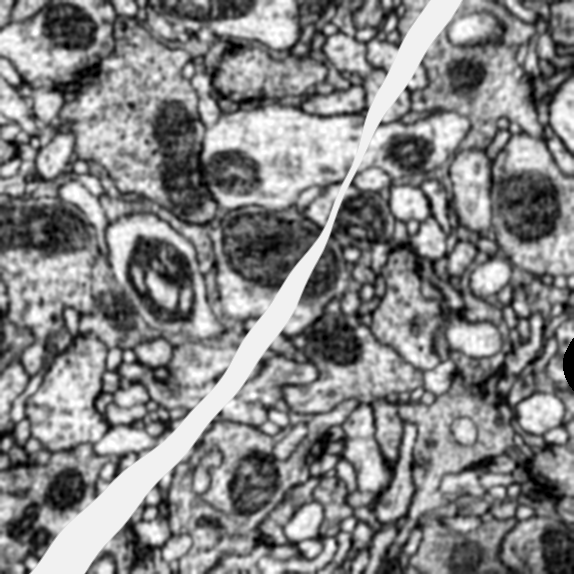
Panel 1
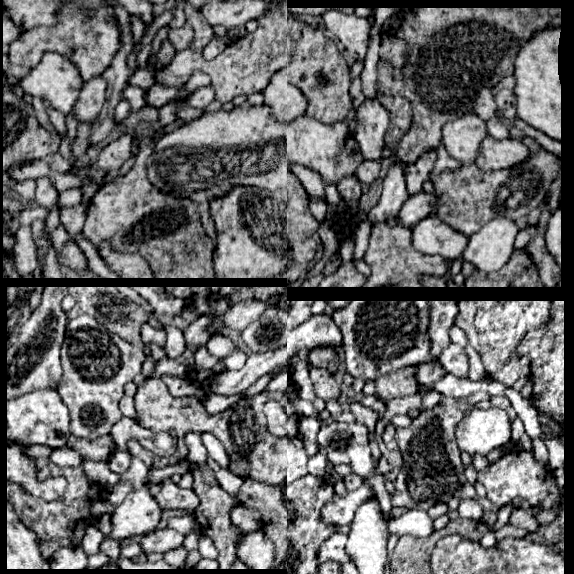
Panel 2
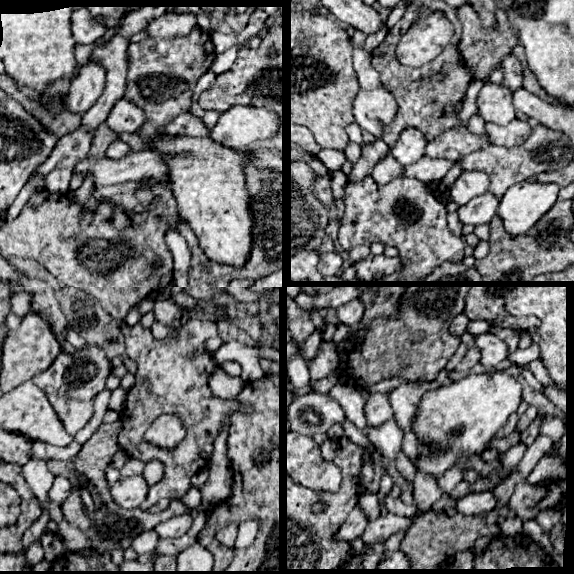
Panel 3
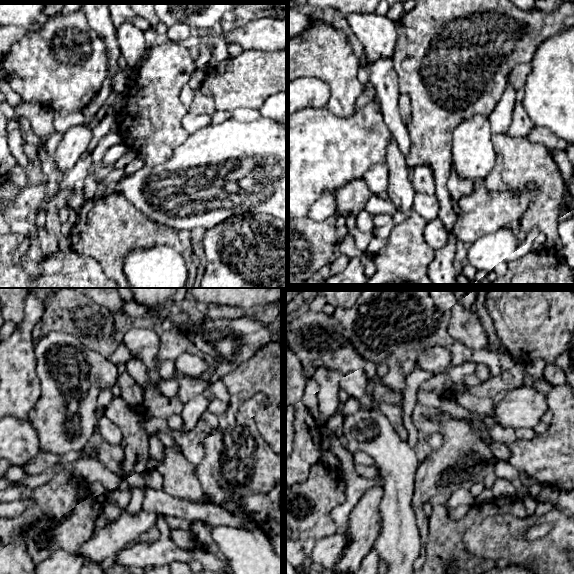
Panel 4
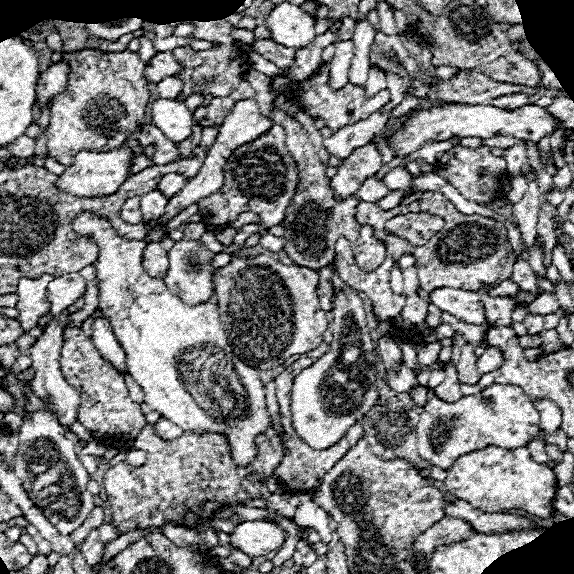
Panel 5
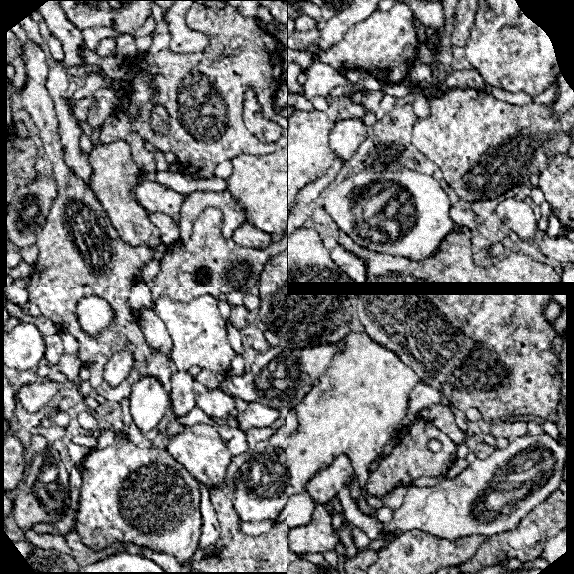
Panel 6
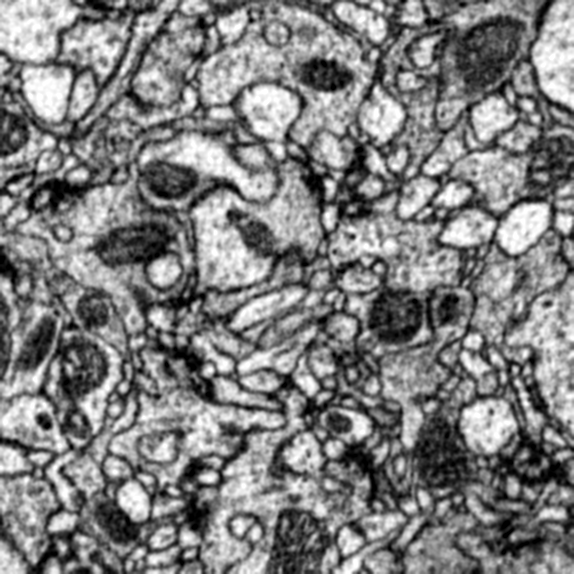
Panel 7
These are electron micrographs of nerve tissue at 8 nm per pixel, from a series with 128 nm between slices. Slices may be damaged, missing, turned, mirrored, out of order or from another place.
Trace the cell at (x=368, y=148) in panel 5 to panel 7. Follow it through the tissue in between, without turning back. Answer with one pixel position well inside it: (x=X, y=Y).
(x=323, y=363)

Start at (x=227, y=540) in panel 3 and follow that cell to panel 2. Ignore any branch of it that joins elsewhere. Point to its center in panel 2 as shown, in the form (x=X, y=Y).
(x=249, y=519)

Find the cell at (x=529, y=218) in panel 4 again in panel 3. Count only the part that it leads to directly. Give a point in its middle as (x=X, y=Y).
(x=517, y=133)

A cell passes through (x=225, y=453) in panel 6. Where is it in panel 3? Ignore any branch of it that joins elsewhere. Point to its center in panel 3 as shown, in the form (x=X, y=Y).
(x=495, y=101)

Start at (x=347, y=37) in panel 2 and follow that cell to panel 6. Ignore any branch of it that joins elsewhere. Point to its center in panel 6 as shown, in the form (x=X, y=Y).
(x=315, y=536)

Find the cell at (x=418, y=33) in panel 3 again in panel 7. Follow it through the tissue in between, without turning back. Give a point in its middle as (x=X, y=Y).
(x=423, y=52)

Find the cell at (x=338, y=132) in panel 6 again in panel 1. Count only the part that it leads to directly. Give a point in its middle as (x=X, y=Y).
(x=157, y=354)

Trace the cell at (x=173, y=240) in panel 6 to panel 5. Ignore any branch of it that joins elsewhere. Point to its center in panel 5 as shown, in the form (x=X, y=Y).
(x=373, y=188)

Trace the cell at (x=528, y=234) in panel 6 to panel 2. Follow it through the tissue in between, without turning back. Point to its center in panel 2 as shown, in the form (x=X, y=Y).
(x=92, y=101)

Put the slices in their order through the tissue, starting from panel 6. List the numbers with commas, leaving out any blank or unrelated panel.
6, 1, 5, 4, 2, 7, 3

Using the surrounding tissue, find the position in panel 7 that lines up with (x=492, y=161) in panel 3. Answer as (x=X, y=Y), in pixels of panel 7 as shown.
(x=499, y=164)

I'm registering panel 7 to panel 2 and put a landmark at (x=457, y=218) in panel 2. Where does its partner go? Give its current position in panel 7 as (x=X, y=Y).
(x=478, y=210)

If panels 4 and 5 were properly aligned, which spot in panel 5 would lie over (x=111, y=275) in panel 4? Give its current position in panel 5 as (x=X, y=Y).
(x=340, y=443)

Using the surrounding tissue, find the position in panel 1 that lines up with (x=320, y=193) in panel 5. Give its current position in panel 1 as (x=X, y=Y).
(x=373, y=370)

